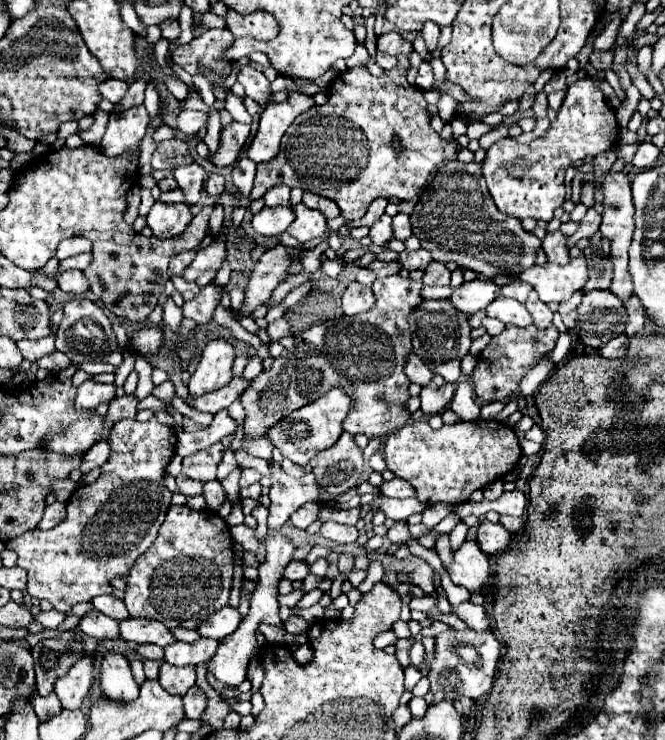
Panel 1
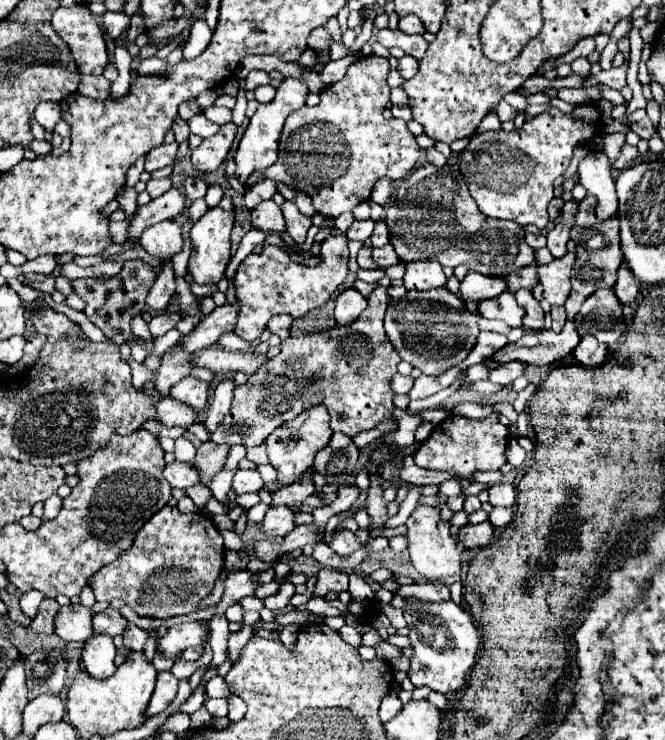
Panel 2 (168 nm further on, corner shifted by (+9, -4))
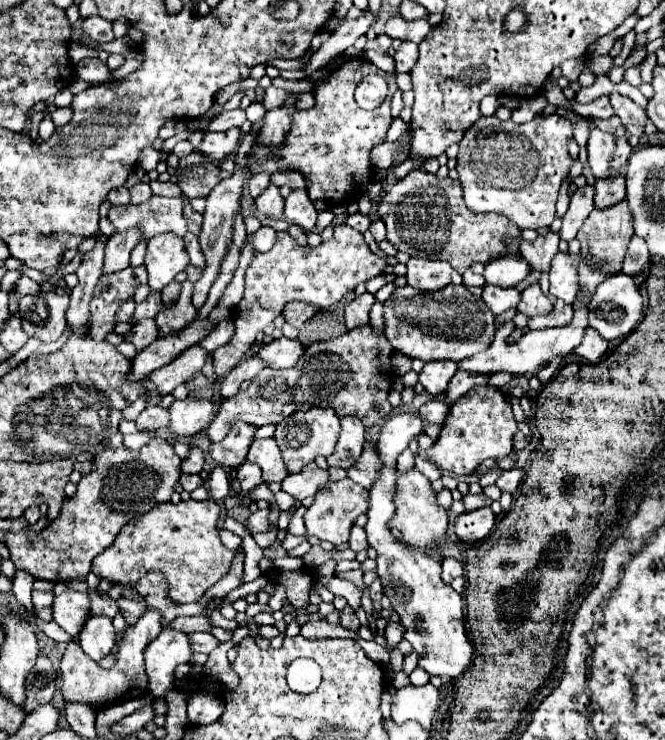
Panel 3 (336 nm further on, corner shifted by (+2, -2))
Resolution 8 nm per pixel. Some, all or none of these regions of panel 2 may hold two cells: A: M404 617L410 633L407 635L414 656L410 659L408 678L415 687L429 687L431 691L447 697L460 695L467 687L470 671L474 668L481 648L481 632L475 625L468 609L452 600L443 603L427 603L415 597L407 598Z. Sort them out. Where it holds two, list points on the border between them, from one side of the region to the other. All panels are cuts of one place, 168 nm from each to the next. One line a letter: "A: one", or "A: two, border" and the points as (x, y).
A: one

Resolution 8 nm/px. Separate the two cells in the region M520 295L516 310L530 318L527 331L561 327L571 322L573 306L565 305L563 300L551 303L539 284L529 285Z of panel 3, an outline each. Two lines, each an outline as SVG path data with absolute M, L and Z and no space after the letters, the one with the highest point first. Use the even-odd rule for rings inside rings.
M533 284L526 287L520 292L521 300L516 307L517 311L521 311L529 318L536 316L544 316L551 313L554 304L549 301L548 295L541 290L539 284Z
M563 300L555 302L551 313L544 316L530 317L527 331L561 327L571 322L574 310L572 305L565 305Z

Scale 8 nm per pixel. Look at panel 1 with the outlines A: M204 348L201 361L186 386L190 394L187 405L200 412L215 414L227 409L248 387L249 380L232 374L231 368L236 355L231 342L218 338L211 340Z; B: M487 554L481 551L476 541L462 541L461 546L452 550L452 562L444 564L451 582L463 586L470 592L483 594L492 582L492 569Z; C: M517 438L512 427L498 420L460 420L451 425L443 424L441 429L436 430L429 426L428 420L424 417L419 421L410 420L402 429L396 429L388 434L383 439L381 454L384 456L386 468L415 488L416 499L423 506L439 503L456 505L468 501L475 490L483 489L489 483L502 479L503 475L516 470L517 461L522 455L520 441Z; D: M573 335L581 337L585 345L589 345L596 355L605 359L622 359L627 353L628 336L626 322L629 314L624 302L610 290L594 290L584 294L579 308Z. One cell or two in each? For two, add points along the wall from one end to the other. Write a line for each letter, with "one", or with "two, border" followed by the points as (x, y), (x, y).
A: two, border (234, 376), (221, 388), (199, 395), (190, 394)
B: one
C: one
D: two, border (624, 333), (619, 333), (609, 338), (593, 351)

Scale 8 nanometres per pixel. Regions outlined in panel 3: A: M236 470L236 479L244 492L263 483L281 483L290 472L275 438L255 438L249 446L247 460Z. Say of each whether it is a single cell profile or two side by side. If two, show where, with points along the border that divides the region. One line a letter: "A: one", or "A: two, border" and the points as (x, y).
A: two, border (247, 460), (254, 462), (260, 468), (260, 476), (264, 482)

